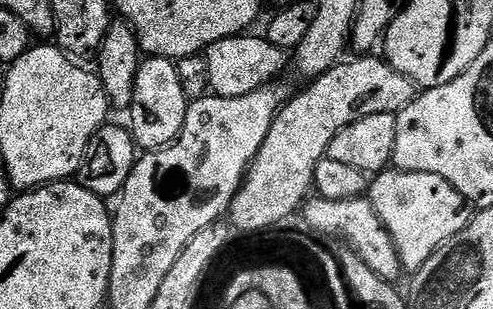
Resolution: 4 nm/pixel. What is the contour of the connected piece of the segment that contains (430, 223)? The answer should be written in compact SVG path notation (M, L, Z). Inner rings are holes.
M389 168L371 179L366 197L378 212L384 227L396 245L401 267L405 271L420 270L441 246L468 229L473 207L442 176L430 172L410 172Z

